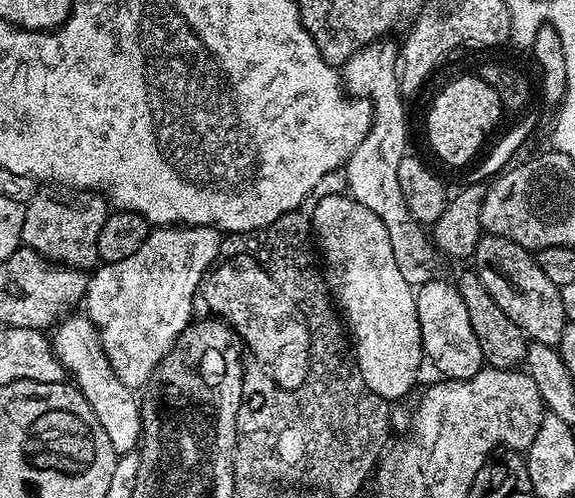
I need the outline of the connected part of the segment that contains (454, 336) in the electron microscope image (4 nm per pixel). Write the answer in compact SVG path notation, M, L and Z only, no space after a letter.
M438 278L422 284L415 295L421 327L421 350L428 363L430 360L447 380L466 380L481 371L486 358L479 346L479 338L475 338L475 330L471 330L471 318L467 315L467 306L463 306L456 283L448 284L444 278Z

